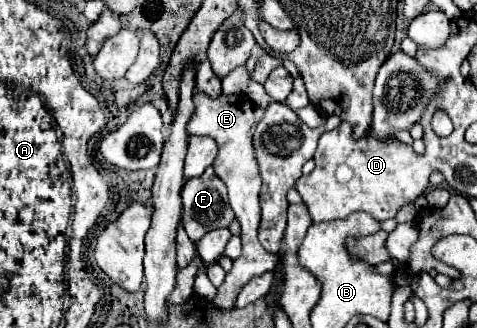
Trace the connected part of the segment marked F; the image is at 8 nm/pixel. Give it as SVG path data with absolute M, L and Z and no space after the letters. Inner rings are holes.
M207 167L203 175L189 179L181 191L183 197L183 225L193 243L197 243L207 231L229 227L235 219L229 207L227 187L215 175L213 167Z

